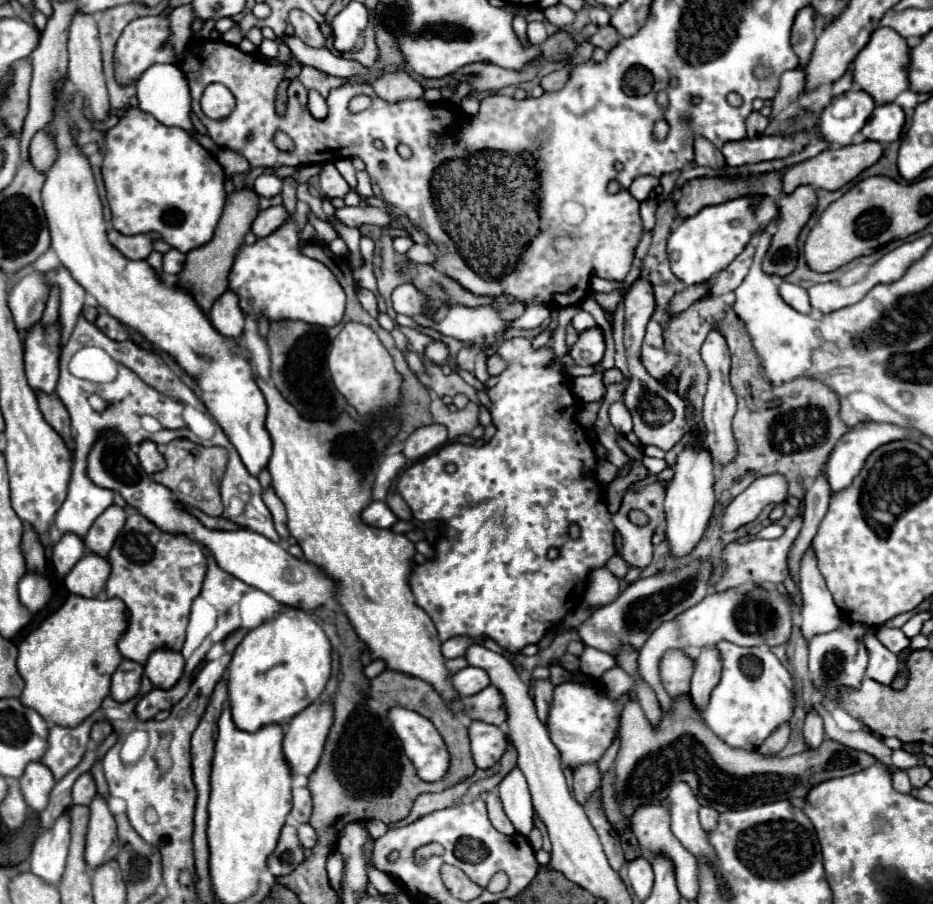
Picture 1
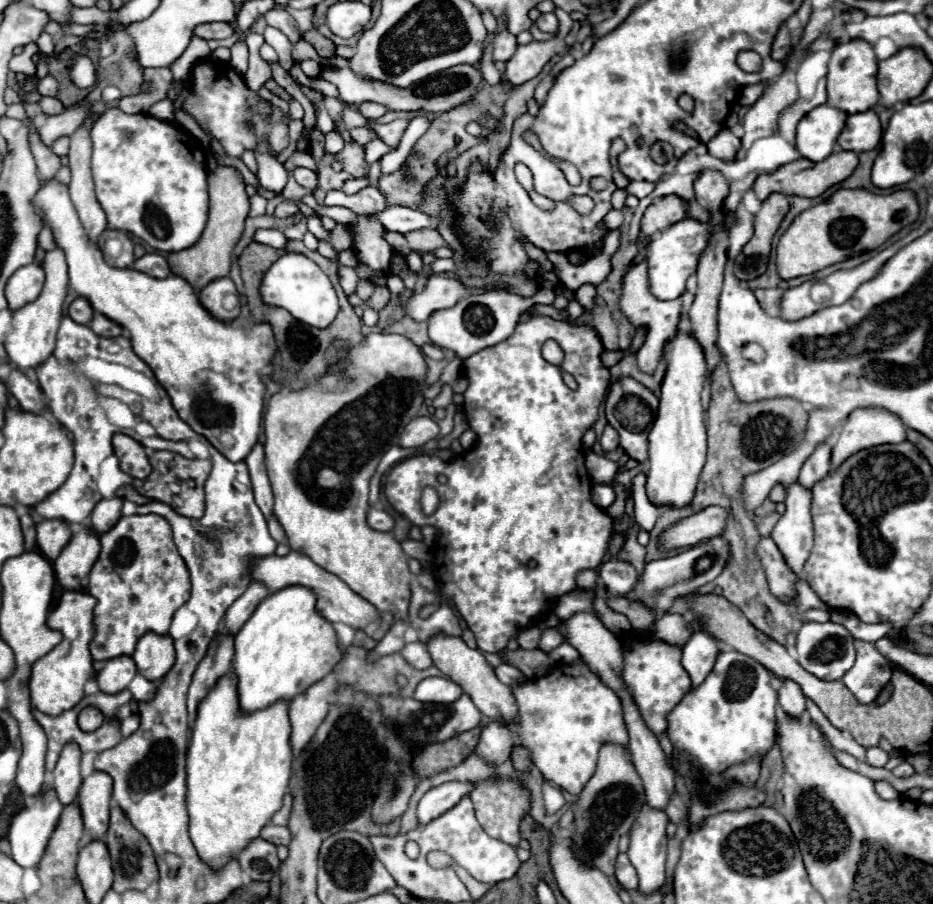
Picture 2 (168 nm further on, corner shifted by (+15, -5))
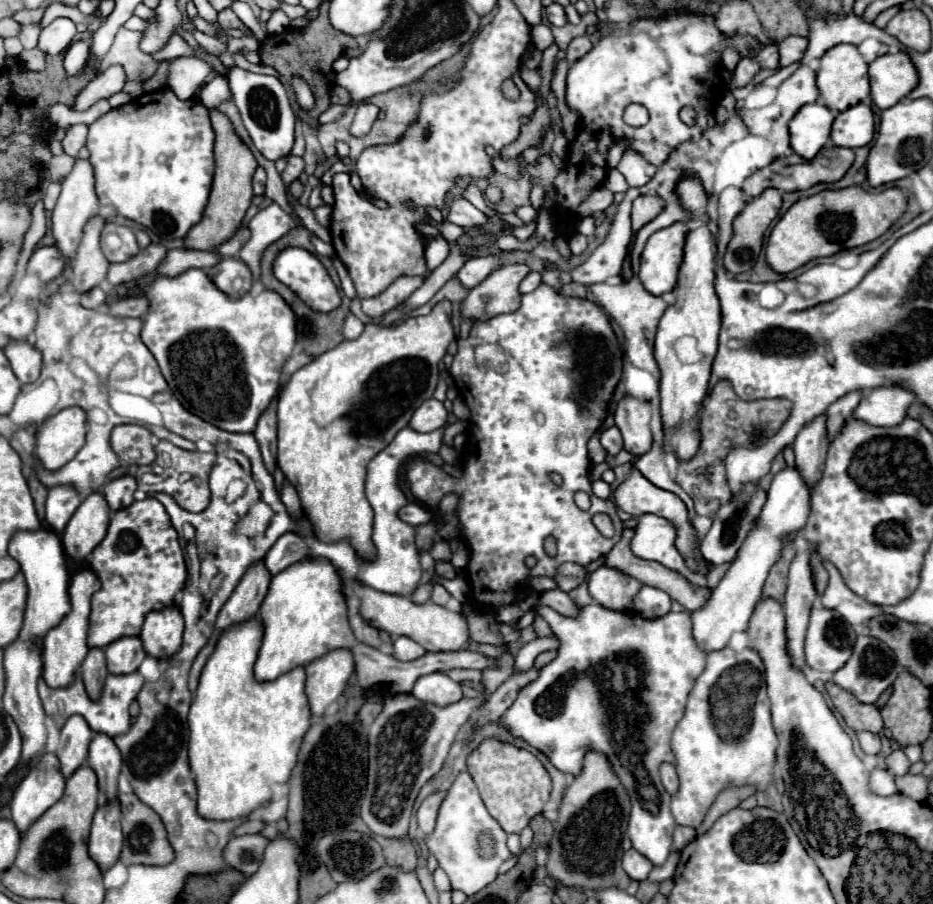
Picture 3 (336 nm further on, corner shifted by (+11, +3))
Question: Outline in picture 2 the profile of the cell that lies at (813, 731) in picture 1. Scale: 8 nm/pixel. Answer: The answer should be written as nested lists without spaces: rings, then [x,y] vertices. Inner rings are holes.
[[[788,678],[782,680],[782,688],[778,690],[778,702],[786,714],[804,716],[804,710],[806,710],[804,694],[794,680],[788,680]]]

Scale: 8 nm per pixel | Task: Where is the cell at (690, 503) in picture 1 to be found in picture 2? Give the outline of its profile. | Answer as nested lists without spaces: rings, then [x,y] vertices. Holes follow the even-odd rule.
[[[676,332],[664,346],[666,374],[662,380],[660,408],[648,434],[648,482],[646,492],[654,504],[688,506],[706,460],[706,428],[700,394],[708,378],[702,346],[692,334]]]

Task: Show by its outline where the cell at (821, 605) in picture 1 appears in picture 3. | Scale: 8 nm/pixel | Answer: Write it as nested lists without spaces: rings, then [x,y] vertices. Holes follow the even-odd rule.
[[[818,416],[810,424],[806,424],[794,442],[794,456],[796,456],[796,468],[800,472],[800,478],[808,486],[810,494],[812,488],[816,488],[826,460],[828,450],[828,438],[826,438],[826,416]]]

